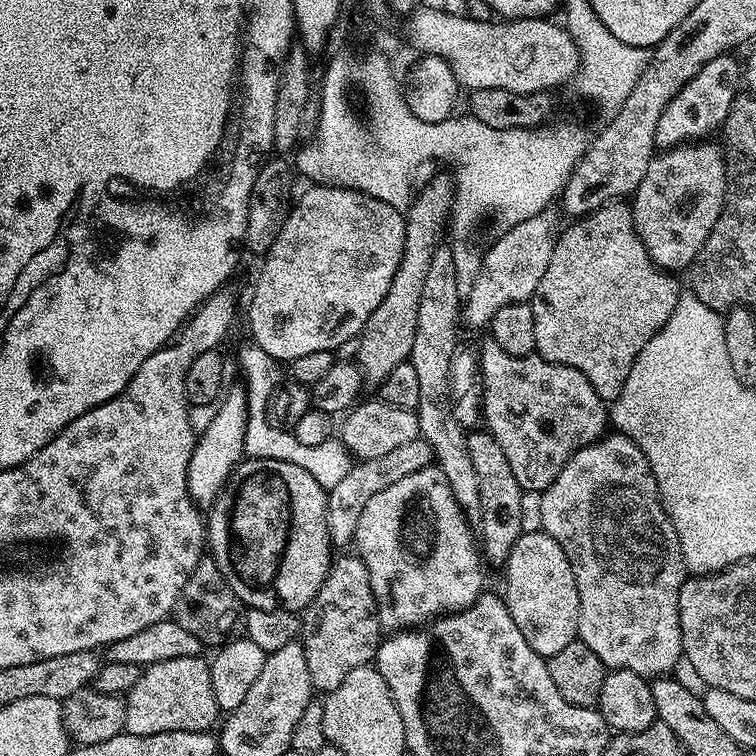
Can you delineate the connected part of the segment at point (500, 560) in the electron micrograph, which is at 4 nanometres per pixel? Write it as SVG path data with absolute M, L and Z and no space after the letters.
M469 431L468 445L470 459L474 462L474 471L478 474L478 494L480 495L478 540L482 545L482 556L487 563L489 560L492 564L503 566L508 563L510 550L514 550L514 542L518 542L522 532L521 501L525 491L518 486L518 478L514 478L514 470L510 470L510 462L506 462L506 454L502 454L502 446L494 442L489 432Z

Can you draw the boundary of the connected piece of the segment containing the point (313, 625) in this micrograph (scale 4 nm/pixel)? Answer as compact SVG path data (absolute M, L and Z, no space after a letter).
M337 555L332 561L332 567L326 574L326 582L318 590L302 616L302 643L306 650L306 666L310 669L310 682L317 693L327 694L346 679L350 670L358 670L358 666L372 664L376 659L376 651L382 639L382 629L374 590L370 588L370 573L366 570L366 562L359 555Z

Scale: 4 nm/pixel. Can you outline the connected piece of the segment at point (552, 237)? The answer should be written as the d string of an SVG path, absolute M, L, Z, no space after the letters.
M552 210L539 212L500 235L504 236L493 242L488 253L483 253L480 269L462 300L463 323L472 328L491 325L494 314L498 314L502 306L531 301L538 282L542 282L542 274L546 274L546 266L550 266L550 254L554 254L558 239L556 216Z

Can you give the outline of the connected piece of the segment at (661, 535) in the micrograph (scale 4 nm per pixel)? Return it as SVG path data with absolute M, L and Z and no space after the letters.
M617 431L604 435L595 444L578 450L569 458L566 466L562 466L558 478L554 478L551 486L542 493L541 512L543 531L548 532L550 538L554 538L554 542L558 542L558 546L562 546L566 558L574 570L574 582L578 582L578 602L580 603L580 613L578 614L579 640L586 646L590 646L590 650L594 650L594 654L598 654L598 658L602 658L605 669L621 668L622 670L630 670L634 674L645 678L659 678L669 675L684 651L682 630L678 618L678 598L686 579L686 569L682 558L682 546L678 542L678 534L662 506L660 495L656 492L654 474L650 470L650 462L646 462L646 454L642 454L642 450L629 436L624 436Z

